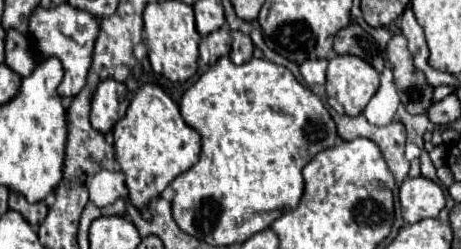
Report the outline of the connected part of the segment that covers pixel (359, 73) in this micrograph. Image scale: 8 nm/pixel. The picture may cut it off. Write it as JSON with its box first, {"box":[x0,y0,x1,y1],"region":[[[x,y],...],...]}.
{"box":[326,54,380,116],"region":[[[336,54],[328,60],[326,92],[336,98],[348,116],[358,116],[376,94],[380,74],[358,56]]]}

